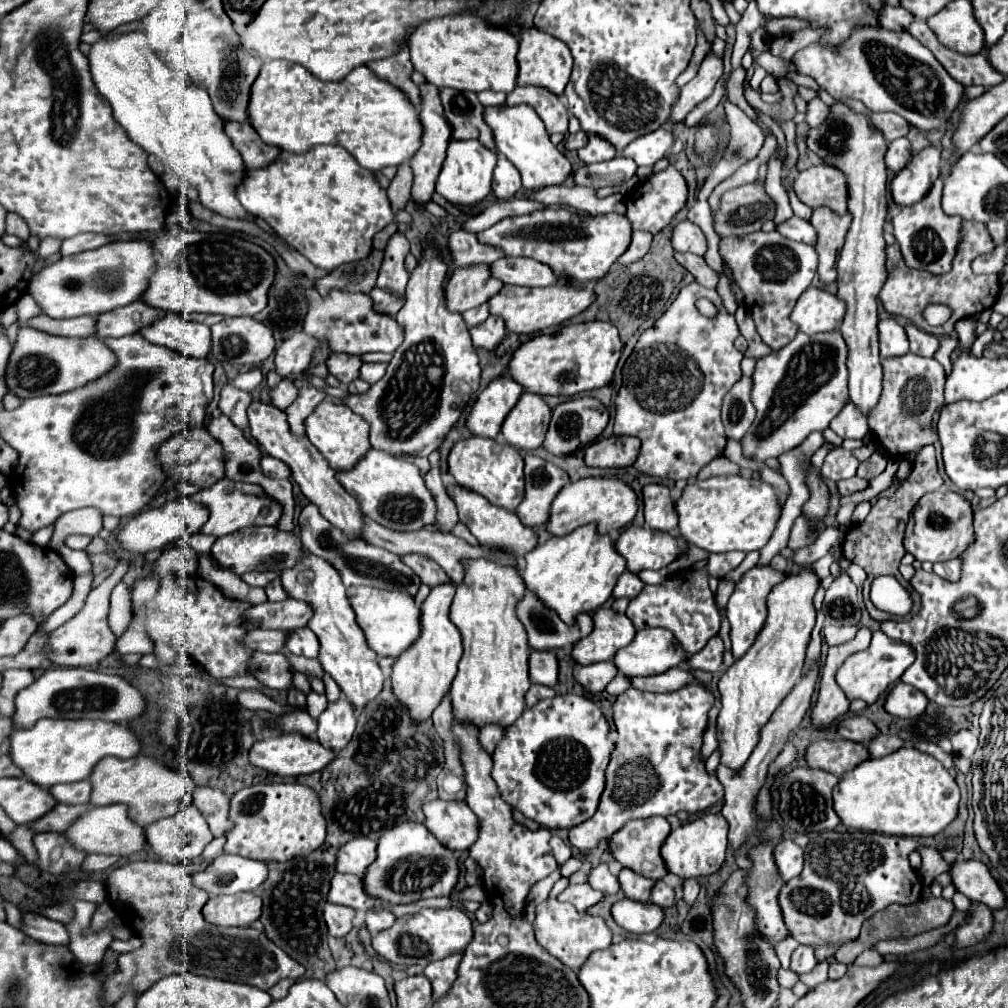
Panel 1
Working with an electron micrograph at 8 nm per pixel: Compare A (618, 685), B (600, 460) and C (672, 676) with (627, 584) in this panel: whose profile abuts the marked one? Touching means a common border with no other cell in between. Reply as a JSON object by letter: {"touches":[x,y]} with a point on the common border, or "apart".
{"A":"apart","B":"apart","C":"apart"}

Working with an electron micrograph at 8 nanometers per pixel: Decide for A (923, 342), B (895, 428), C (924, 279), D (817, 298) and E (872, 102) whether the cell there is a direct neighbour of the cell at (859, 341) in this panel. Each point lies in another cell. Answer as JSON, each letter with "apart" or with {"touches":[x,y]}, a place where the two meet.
{"A":"apart","B":{"touches":[881,386]},"C":{"touches":[887,273]},"D":{"touches":[845,308]},"E":{"touches":[842,97]}}

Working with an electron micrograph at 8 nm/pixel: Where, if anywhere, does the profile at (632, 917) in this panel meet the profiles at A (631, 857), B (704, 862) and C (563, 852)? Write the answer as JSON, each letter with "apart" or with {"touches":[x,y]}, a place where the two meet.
{"A":"apart","B":"apart","C":"apart"}

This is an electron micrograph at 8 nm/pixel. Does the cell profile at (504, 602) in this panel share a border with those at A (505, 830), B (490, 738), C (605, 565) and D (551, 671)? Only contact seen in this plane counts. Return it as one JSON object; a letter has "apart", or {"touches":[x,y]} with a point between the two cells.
{"A":{"touches":[468,720]},"B":{"touches":[492,722]},"C":{"touches":[522,577]},"D":{"touches":[528,667]}}

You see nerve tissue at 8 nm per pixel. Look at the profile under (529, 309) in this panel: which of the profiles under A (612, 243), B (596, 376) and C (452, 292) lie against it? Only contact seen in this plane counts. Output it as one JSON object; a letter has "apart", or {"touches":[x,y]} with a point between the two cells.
{"A":{"touches":[573,284]},"B":{"touches":[538,332]},"C":{"touches":[494,293]}}

